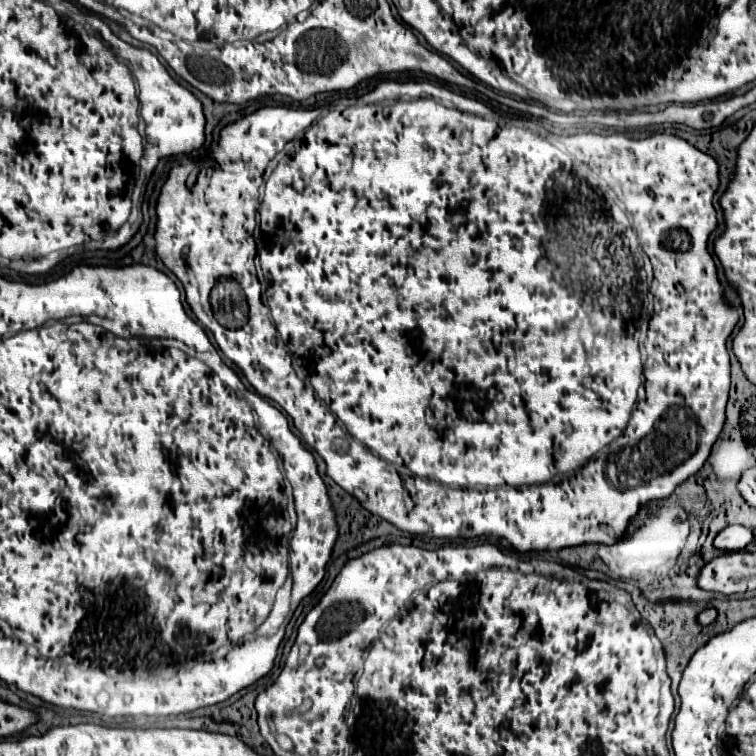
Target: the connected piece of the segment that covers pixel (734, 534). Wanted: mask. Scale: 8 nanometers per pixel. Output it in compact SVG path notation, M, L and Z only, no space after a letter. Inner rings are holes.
M728 526L716 536L714 544L724 552L738 552L748 544L754 544L754 532L746 526Z

